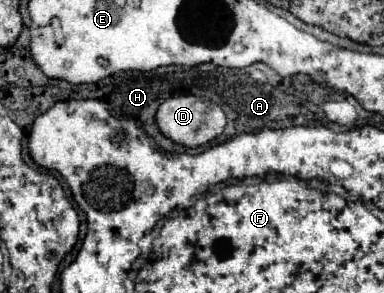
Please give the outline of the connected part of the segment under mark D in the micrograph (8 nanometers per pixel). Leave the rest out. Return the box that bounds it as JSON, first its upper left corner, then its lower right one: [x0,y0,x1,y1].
[156,96,226,148]

